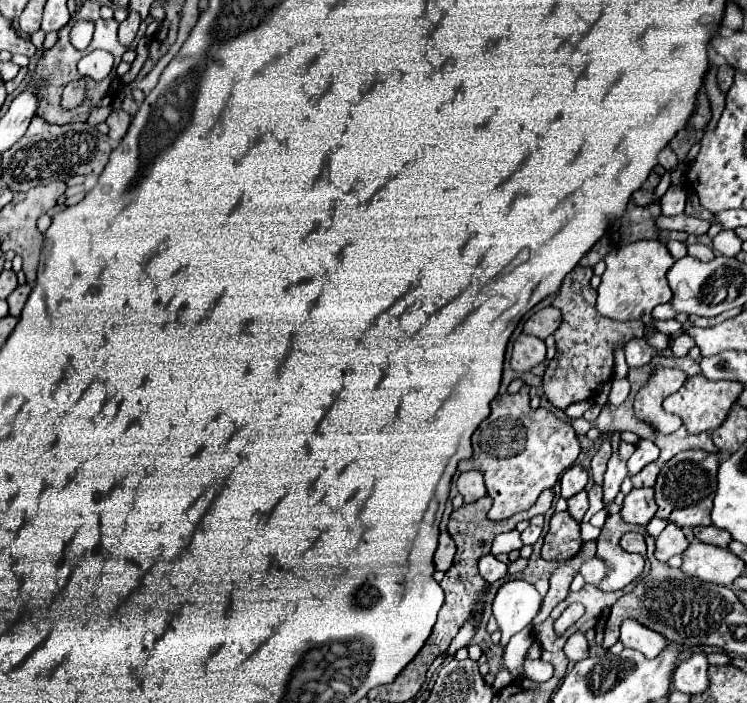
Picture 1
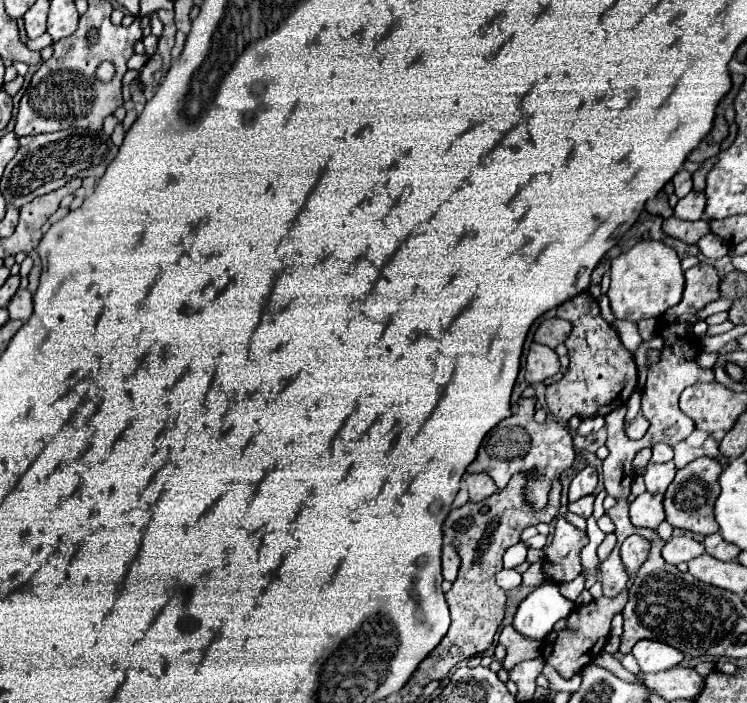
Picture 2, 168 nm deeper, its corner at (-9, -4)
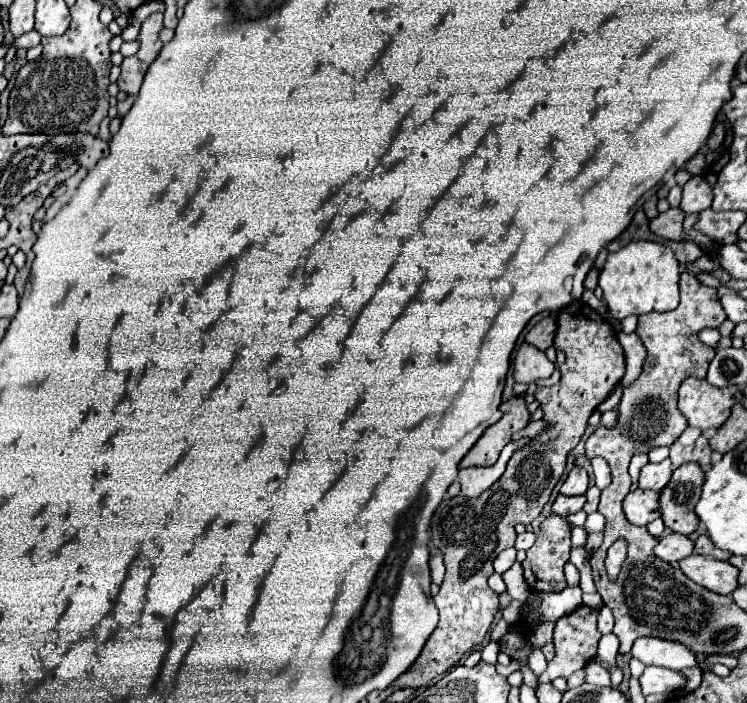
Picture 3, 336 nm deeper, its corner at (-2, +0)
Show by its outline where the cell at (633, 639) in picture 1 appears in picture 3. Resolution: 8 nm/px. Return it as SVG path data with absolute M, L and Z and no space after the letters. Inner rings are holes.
M639 637L633 643L631 655L645 665L659 665L675 671L697 665L695 655L689 649L685 649L685 645L657 637Z

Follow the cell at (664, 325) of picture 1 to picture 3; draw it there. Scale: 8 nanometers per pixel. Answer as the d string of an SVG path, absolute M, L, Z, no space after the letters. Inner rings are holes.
M707 327L707 329L701 329L701 331L699 331L699 339L701 339L703 343L715 347L715 343L721 339L721 333L719 333L717 329L713 329L713 327Z

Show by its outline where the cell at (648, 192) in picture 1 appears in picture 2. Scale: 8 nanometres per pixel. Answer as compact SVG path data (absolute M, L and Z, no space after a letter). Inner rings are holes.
M660 191L654 199L650 199L650 201L646 203L646 211L652 213L652 215L660 215L660 217L668 219L668 217L672 215L672 209L670 209L670 205L668 205L668 195L666 195L664 191Z

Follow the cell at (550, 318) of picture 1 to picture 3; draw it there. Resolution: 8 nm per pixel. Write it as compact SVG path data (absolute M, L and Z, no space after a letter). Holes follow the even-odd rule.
M545 317L541 319L527 335L525 335L525 341L535 345L537 349L549 349L553 345L553 339L555 339L555 319L553 317Z

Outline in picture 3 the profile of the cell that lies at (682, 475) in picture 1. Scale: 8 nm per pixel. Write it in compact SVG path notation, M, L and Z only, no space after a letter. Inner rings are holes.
M685 463L673 471L671 481L659 493L665 527L683 535L691 535L699 527L695 505L701 497L703 483L705 473L697 463Z

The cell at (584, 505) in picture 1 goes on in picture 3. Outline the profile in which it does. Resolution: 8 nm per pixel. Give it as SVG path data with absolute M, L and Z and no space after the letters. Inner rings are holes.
M559 495L553 503L553 513L555 515L561 515L561 517L567 517L571 513L577 513L583 509L585 505L585 495L577 495L577 497L565 497L565 495Z

